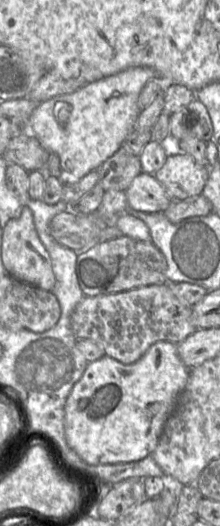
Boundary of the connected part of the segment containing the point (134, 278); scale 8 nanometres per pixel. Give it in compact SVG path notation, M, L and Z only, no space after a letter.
M128 236L98 243L79 254L76 262L78 283L86 297L167 283L166 270L166 257L152 241L136 240Z

